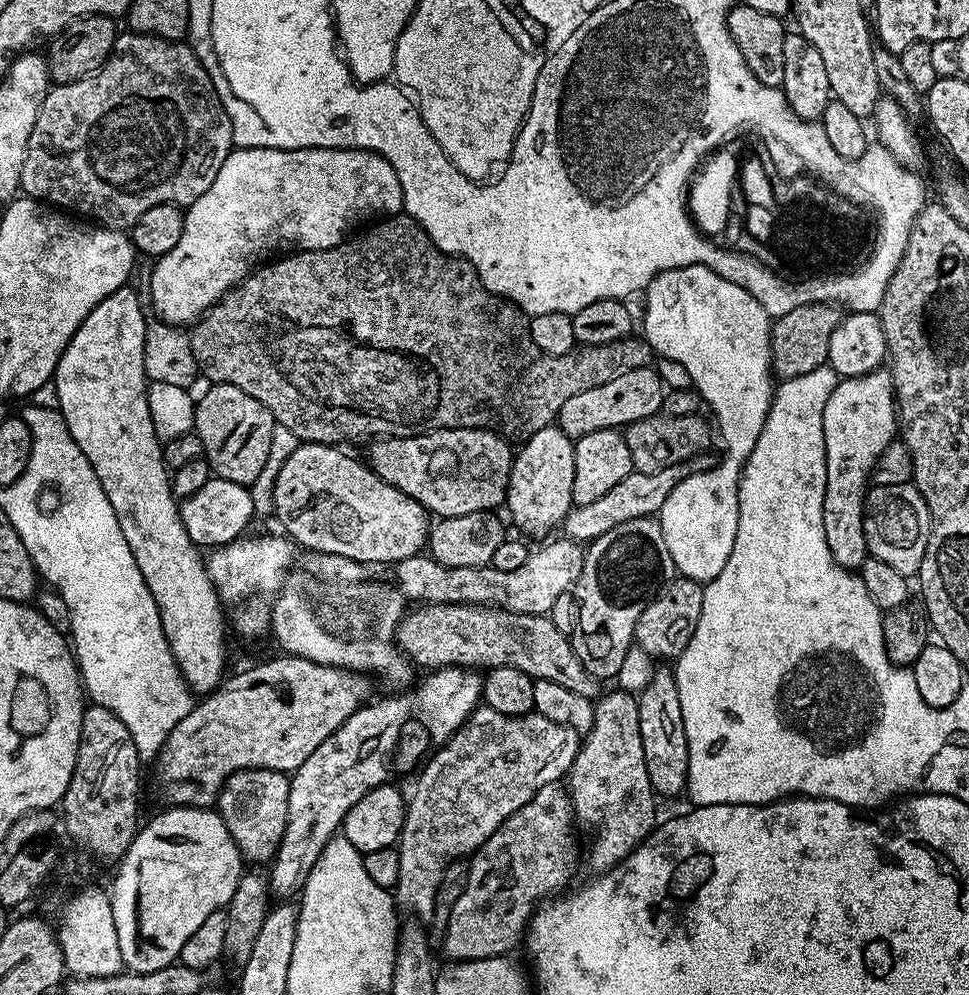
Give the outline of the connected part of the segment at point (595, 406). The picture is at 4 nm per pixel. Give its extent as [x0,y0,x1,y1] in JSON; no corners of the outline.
[555,367,666,442]

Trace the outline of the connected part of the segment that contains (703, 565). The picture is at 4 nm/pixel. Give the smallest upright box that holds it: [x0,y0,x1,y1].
[643,264,774,582]

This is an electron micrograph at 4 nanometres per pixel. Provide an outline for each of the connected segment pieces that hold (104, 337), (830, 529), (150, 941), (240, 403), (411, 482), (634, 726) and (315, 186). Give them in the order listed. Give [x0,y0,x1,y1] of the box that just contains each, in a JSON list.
[[54,286,228,694],[822,370,898,570],[110,806,242,972],[194,384,277,486],[367,428,514,518],[566,692,658,874],[150,148,403,326]]

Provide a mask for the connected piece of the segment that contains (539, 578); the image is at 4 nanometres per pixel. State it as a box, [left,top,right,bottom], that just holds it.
[395,538,586,616]

